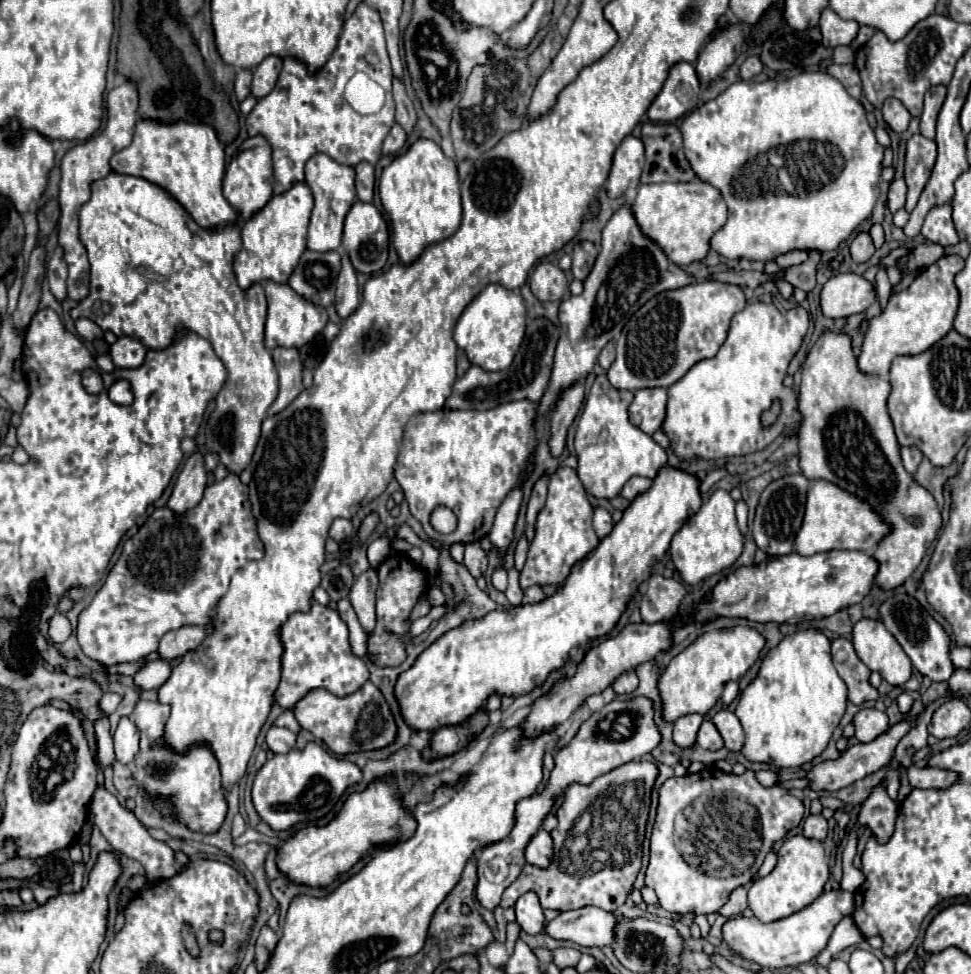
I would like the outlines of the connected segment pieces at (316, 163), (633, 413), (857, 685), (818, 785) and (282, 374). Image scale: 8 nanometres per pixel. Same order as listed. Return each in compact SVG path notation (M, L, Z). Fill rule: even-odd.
M315 154L305 164L305 182L309 184L313 198L315 198L315 208L311 214L311 224L309 224L309 234L307 234L307 248L315 252L337 250L343 238L345 216L357 198L355 196L355 168L343 166L335 162L333 158L329 158L327 154Z
M665 388L637 390L629 406L631 424L651 436L655 430L661 428L661 422L665 418L665 402L667 402Z
M837 638L831 642L831 656L833 664L839 672L839 676L845 680L849 690L849 702L863 704L867 700L882 699L885 706L889 707L892 700L888 696L881 695L869 684L869 668L857 658L851 640Z
M903 718L901 722L897 722L897 724L893 724L891 728L887 728L887 732L879 734L875 740L871 740L871 742L867 742L867 744L863 744L863 742L853 744L853 746L847 748L837 760L827 760L827 762L815 766L815 768L809 770L809 774L807 774L807 778L811 780L811 788L813 788L813 790L839 790L839 788L843 788L843 786L849 786L849 784L855 782L855 780L865 778L867 774L877 772L879 768L883 768L883 766L887 766L887 764L891 762L893 752L895 752L895 746L899 744L899 740L901 740L911 728L915 728L915 720L913 720L913 718Z
M275 348L271 354L275 368L279 372L279 396L271 404L267 416L275 416L283 408L287 408L299 396L299 392L303 392L303 384L301 384L303 364L297 348Z

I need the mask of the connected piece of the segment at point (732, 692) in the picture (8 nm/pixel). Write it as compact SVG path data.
M730 681L725 684L725 690L723 690L721 701L725 706L729 706L736 697L739 695L740 689L738 682L736 681Z

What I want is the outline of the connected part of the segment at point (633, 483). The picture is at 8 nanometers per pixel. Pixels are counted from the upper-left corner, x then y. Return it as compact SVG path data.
M635 476L635 478L631 478L631 480L623 486L621 496L623 496L623 498L627 498L627 500L635 500L639 494L647 492L647 490L651 488L651 484L653 484L653 480L643 478L643 476Z

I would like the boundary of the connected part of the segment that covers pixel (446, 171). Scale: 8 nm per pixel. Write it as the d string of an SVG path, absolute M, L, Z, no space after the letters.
M419 138L409 146L405 154L393 158L393 162L383 168L379 180L379 196L383 208L387 210L393 224L393 244L399 252L401 262L413 262L429 244L449 238L461 222L461 194L459 194L459 174L453 158L445 156L443 150L429 138Z

